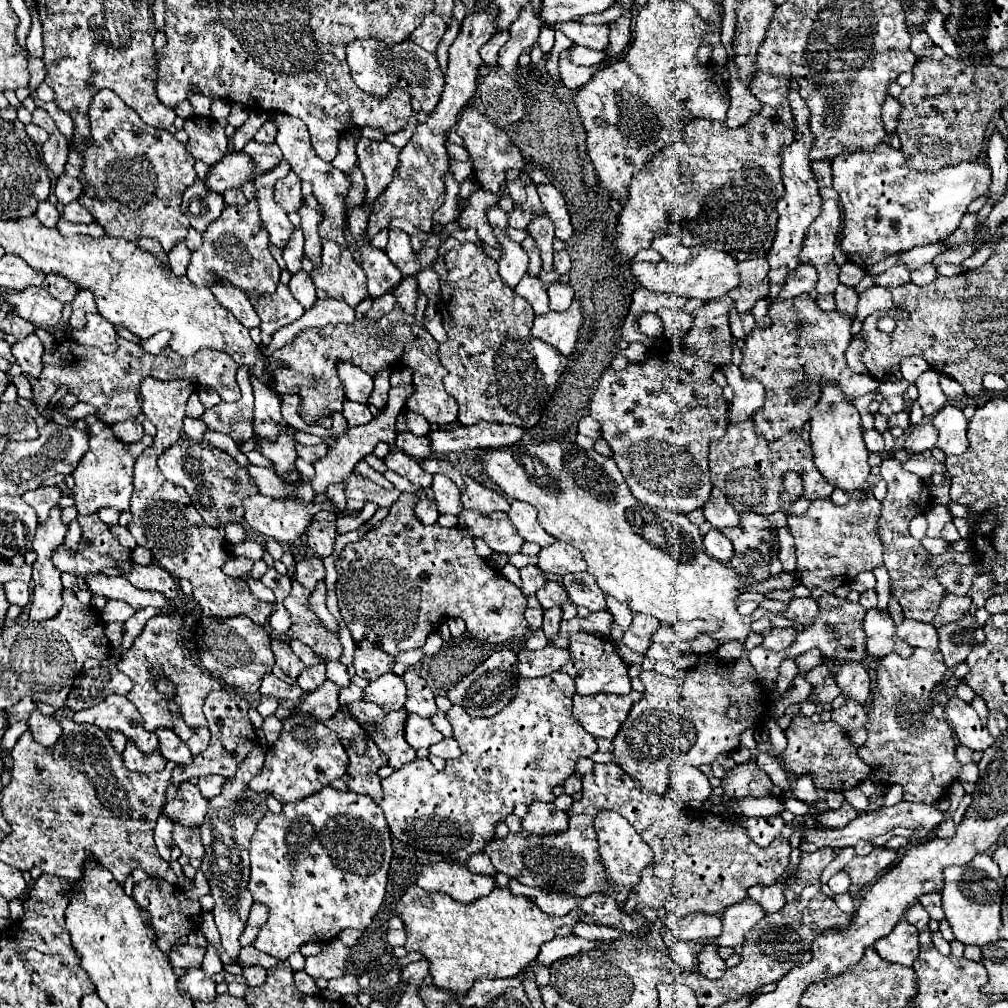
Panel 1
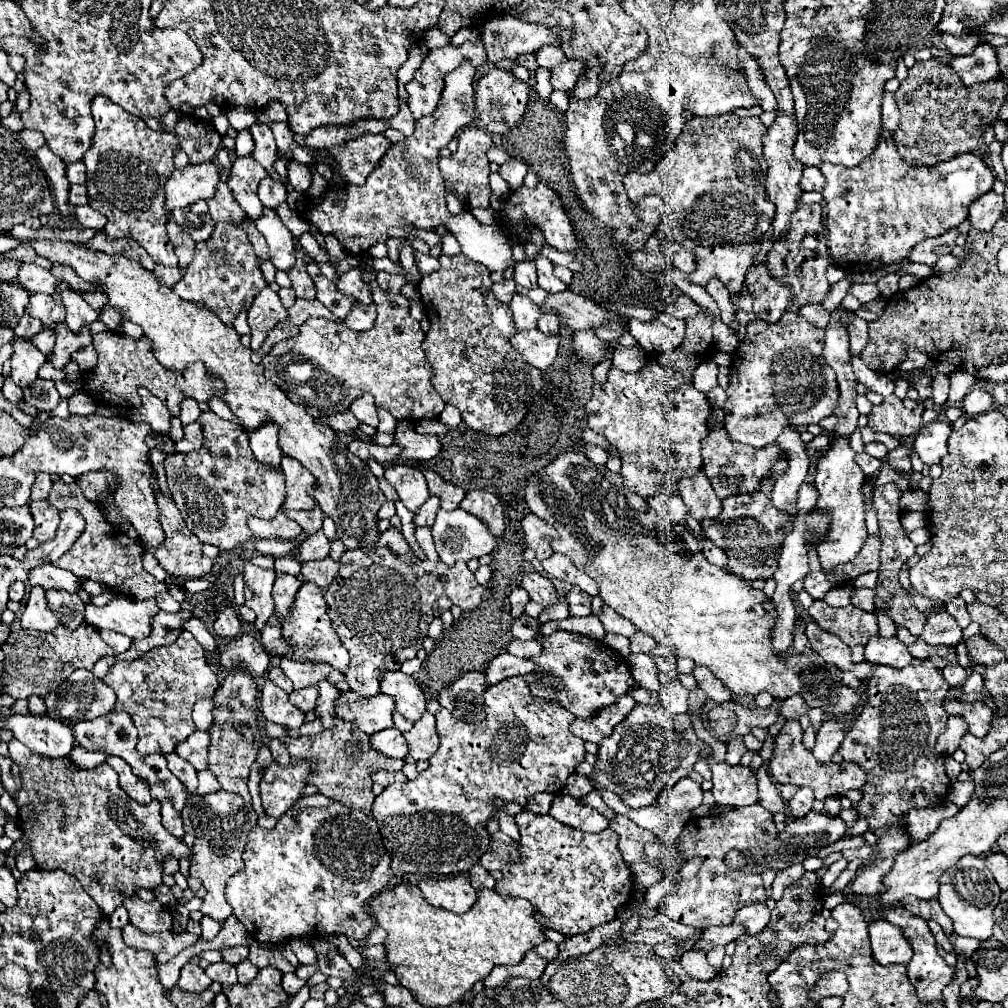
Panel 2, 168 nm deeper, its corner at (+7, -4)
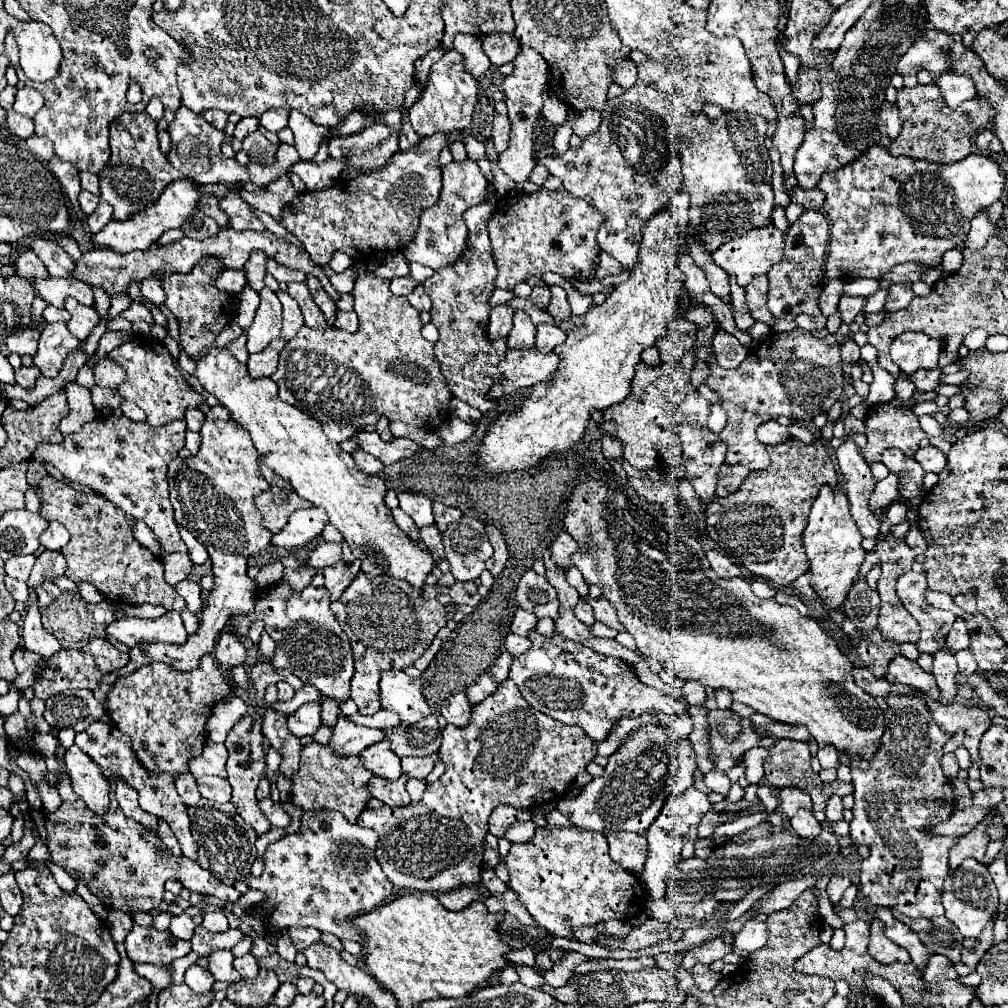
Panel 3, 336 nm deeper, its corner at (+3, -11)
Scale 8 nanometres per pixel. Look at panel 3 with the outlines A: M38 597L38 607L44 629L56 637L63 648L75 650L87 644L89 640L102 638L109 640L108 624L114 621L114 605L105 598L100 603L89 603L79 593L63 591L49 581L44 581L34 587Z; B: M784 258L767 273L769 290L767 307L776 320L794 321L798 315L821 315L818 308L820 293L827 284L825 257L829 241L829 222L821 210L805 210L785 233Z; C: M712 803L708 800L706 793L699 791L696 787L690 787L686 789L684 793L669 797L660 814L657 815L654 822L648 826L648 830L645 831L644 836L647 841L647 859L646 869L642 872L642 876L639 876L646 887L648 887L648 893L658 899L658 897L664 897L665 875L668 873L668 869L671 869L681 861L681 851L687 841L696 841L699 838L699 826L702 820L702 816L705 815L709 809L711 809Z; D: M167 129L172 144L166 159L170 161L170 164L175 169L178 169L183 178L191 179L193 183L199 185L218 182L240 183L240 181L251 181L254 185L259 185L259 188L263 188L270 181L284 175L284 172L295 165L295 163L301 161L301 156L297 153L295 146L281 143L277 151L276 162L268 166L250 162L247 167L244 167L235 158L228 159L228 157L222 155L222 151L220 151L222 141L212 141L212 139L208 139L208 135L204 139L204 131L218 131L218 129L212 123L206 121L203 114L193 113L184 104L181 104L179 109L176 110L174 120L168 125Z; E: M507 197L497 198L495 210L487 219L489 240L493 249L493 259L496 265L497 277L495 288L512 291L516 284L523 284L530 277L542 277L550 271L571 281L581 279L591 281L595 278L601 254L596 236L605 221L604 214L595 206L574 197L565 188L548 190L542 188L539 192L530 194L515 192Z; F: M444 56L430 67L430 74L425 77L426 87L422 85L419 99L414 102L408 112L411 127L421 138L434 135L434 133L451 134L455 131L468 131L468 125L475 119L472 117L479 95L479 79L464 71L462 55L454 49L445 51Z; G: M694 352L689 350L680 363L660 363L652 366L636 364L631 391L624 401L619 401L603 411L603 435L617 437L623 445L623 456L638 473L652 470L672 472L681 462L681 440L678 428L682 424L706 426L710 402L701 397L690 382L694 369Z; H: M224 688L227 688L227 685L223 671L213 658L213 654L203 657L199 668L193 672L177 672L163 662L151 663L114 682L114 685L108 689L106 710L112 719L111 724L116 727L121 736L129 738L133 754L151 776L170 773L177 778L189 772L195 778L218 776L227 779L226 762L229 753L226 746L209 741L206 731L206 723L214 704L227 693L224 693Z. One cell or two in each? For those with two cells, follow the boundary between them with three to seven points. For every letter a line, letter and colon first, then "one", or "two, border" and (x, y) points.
A: one
B: one
C: one
D: one
E: one
F: one
G: one
H: two, border (207, 739), (201, 752), (188, 763), (189, 771)

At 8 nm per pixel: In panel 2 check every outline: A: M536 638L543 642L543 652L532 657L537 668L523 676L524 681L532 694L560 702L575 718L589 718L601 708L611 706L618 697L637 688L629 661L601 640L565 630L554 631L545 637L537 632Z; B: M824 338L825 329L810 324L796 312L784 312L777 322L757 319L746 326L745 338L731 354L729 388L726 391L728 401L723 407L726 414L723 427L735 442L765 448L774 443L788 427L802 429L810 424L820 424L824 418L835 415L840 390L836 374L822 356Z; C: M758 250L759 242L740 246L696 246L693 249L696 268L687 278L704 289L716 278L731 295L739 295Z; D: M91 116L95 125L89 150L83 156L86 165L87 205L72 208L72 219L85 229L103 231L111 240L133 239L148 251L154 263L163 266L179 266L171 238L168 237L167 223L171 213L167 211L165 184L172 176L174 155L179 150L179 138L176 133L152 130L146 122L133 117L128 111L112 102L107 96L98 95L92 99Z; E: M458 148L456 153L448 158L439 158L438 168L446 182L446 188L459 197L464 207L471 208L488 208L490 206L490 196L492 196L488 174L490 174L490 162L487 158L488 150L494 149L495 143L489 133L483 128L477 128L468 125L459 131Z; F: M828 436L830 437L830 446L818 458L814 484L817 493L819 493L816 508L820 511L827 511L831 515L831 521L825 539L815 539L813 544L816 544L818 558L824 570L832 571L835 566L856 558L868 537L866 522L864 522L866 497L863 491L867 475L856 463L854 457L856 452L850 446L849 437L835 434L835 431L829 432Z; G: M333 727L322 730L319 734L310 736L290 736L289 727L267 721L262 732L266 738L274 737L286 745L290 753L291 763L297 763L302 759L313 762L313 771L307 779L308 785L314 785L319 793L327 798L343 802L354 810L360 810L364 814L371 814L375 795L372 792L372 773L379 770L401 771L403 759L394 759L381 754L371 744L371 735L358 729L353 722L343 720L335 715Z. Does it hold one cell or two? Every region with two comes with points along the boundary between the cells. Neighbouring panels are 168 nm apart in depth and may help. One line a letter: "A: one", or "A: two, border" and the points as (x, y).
A: one
B: one
C: one
D: two, border (87, 205), (99, 211), (106, 219), (103, 230)
E: one
F: one
G: one

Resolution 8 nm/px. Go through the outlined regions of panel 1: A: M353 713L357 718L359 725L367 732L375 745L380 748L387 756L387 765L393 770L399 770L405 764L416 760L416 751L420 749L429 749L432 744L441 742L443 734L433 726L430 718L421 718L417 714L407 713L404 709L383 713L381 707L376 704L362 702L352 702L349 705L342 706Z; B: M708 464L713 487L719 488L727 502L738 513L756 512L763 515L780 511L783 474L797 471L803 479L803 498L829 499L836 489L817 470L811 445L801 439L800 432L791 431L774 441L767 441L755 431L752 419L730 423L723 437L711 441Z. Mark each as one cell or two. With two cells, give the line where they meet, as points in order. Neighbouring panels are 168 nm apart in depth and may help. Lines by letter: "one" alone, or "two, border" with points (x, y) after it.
A: two, border (408, 713), (402, 726), (402, 731), (405, 741), (415, 751)
B: one

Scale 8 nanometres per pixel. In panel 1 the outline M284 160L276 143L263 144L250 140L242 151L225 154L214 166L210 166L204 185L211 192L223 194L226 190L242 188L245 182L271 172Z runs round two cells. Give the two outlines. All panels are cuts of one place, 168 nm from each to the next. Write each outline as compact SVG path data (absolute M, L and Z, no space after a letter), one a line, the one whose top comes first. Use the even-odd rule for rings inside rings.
M256 139L250 140L242 152L251 158L255 177L271 172L276 166L279 166L281 160L284 160L283 153L276 143L263 144L256 142Z
M231 151L208 168L204 185L211 192L223 194L226 190L242 188L245 182L254 182L254 164L242 151Z

